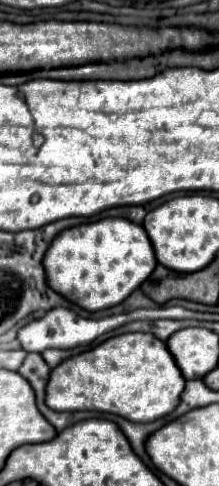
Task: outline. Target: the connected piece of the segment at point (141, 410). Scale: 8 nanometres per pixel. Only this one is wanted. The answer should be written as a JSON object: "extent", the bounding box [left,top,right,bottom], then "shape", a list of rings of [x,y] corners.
{"extent":[47,333,185,423],"shape":[[[123,333],[57,365],[47,383],[47,405],[53,411],[101,411],[149,423],[173,413],[183,389],[185,377],[165,341],[151,333]]]}

